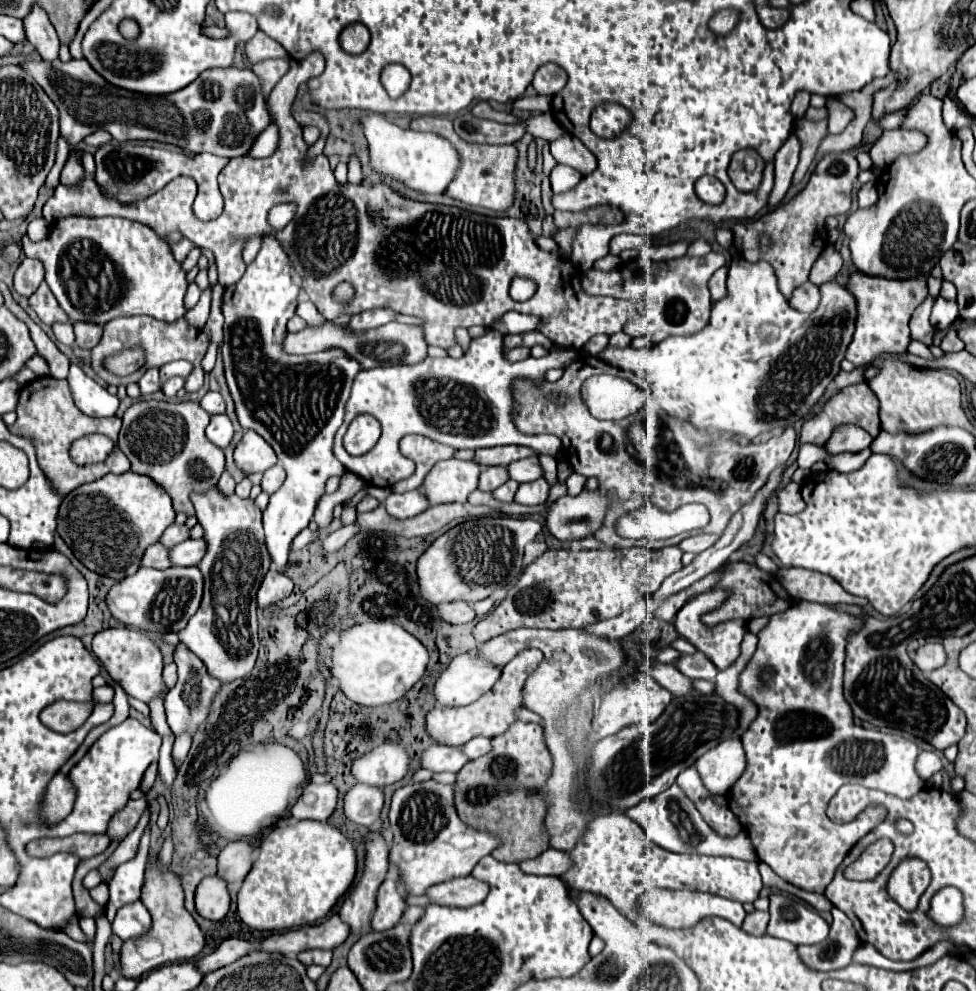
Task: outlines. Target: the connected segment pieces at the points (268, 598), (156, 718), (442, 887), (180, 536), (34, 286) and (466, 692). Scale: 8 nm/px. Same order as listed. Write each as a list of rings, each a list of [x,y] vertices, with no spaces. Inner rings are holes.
[[[268,572],[260,590],[258,590],[258,606],[266,608],[272,606],[292,594],[292,580],[280,572]]]
[[[154,700],[150,704],[150,710],[152,710],[152,726],[154,730],[164,738],[164,736],[170,736],[170,728],[166,724],[166,716],[164,716],[164,708],[162,708],[162,700]]]
[[[464,876],[464,878],[452,878],[448,882],[432,886],[426,894],[432,898],[434,904],[468,908],[480,904],[488,896],[488,888],[490,886],[486,886],[486,882],[474,876]]]
[[[172,524],[172,526],[168,526],[166,532],[162,534],[160,542],[162,542],[164,546],[172,548],[172,546],[176,546],[176,544],[188,540],[188,538],[190,538],[190,528],[188,528],[186,524],[180,524],[180,526],[178,526],[178,524]]]
[[[24,258],[14,276],[14,288],[22,296],[32,296],[44,280],[44,266],[36,258]]]
[[[464,652],[440,674],[434,686],[436,700],[442,706],[472,704],[496,684],[500,674],[500,668],[478,658],[478,652]]]

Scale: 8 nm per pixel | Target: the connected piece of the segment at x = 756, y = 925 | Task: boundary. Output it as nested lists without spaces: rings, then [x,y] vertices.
[[[754,910],[752,914],[746,914],[742,930],[746,930],[748,934],[754,934],[754,936],[762,936],[762,934],[766,934],[766,926],[768,926],[768,912]]]

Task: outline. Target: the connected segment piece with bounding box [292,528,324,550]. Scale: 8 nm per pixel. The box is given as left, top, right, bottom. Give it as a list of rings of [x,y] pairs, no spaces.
[[[304,528],[294,540],[292,540],[292,550],[302,550],[306,544],[310,544],[312,540],[316,540],[320,534],[324,534],[324,530],[318,530],[318,532],[312,532],[310,528]]]

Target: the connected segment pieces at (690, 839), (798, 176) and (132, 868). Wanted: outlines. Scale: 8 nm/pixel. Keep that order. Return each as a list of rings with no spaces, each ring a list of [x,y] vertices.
[[[670,786],[666,792],[654,798],[642,800],[634,808],[628,808],[624,814],[632,818],[634,822],[638,822],[644,828],[646,838],[664,850],[704,854],[704,856],[730,856],[730,858],[740,858],[740,860],[758,860],[746,830],[738,832],[734,838],[724,838],[716,830],[710,830],[702,814],[698,814],[698,808],[694,806],[694,802],[678,786]]]
[[[796,120],[794,124],[794,134],[800,138],[802,142],[802,152],[800,152],[800,166],[796,168],[794,172],[794,180],[792,184],[800,184],[802,178],[806,176],[814,156],[816,156],[816,150],[818,150],[818,144],[820,140],[826,136],[826,120],[822,122],[808,122],[808,120]]]
[[[146,828],[142,840],[140,840],[140,848],[134,860],[122,864],[116,868],[108,888],[110,888],[110,900],[104,908],[108,922],[114,920],[116,910],[140,900],[140,890],[144,884],[144,868],[146,868],[146,856],[148,856],[148,844],[150,844],[150,830]]]

